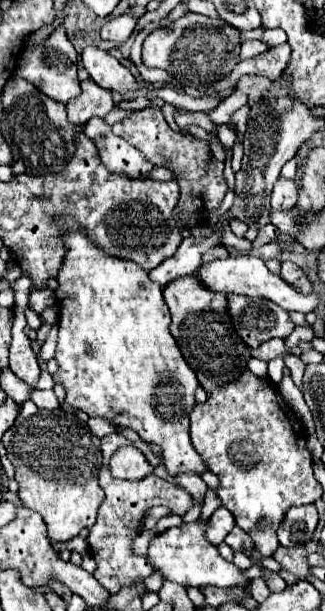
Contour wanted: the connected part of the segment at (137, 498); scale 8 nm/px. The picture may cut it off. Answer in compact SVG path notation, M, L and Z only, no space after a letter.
M110 433L106 437L100 439L102 441L102 469L100 469L100 487L106 491L106 499L100 505L98 511L98 521L92 525L90 535L88 535L88 543L92 549L92 557L98 563L98 569L94 573L96 581L108 591L108 593L118 593L122 587L132 585L138 579L146 579L152 573L152 567L148 565L146 557L136 557L132 553L132 541L140 531L142 519L146 515L146 511L154 505L166 505L173 513L182 516L190 507L192 507L192 497L188 495L186 489L174 487L172 483L160 479L160 477L146 477L142 481L120 481L114 479L108 471L108 461L112 457L112 453L122 447L122 445L134 445L132 441L124 439L118 433Z

